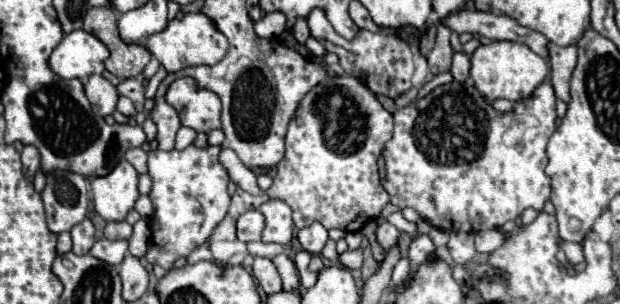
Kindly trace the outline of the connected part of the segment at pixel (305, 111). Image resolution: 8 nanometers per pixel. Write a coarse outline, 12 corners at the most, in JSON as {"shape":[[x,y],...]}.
{"shape":[[328,76],[288,126],[280,180],[296,228],[358,232],[390,196],[392,114]]}

